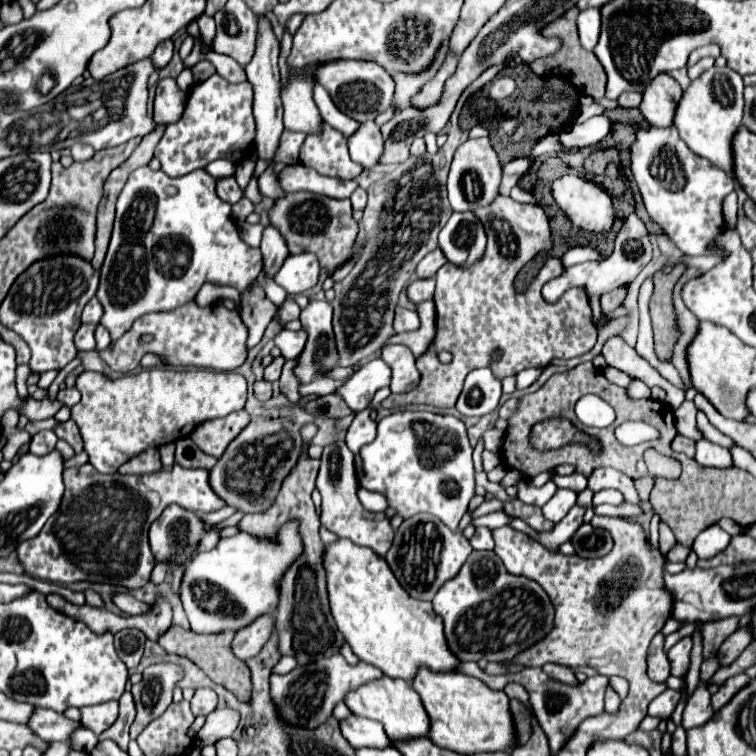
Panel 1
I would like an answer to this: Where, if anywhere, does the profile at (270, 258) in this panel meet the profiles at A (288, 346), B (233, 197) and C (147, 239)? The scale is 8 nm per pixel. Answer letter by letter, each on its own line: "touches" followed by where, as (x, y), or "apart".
A: apart
B: apart
C: touches (261, 258)

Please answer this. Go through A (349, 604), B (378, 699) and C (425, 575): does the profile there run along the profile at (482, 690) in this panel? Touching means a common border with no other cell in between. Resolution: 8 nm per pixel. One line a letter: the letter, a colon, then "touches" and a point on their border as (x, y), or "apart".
A: touches (431, 670)
B: touches (423, 706)
C: apart

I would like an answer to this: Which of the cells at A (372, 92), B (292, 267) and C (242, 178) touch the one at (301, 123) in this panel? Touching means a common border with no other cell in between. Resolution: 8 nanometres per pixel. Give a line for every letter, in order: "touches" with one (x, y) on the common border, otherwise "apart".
A: touches (311, 74)
B: apart
C: apart

